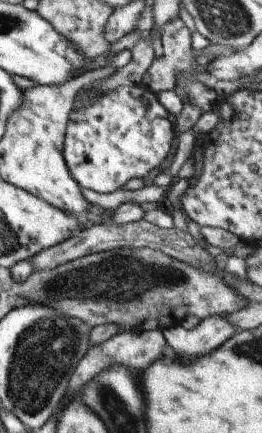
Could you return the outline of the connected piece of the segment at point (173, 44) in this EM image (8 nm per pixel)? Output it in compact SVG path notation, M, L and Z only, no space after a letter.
M179 17L170 19L160 33L162 55L152 57L151 65L142 74L141 83L152 92L170 91L174 87L174 72L180 71L189 75L200 71L196 59L192 57L189 30Z

